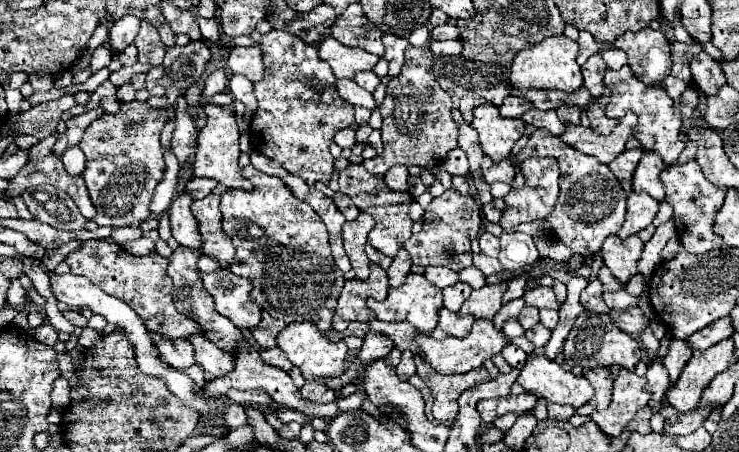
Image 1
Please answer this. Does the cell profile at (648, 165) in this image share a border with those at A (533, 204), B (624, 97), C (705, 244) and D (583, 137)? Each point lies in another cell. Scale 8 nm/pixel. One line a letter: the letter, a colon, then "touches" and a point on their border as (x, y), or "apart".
A: apart
B: touches (657, 153)
C: touches (662, 183)
D: apart

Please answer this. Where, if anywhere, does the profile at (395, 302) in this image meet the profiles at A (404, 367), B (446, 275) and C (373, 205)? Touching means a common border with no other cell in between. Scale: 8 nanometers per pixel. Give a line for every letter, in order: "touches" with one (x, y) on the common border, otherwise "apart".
A: apart
B: touches (431, 282)
C: apart

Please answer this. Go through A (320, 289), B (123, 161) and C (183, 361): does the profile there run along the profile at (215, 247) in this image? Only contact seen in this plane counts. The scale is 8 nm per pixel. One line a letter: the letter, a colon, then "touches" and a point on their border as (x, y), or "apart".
A: touches (226, 233)
B: apart
C: apart

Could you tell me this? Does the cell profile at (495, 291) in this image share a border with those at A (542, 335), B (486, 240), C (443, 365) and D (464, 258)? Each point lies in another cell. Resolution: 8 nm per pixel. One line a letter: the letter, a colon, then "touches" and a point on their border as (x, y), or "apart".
A: apart
B: apart
C: touches (483, 318)
D: apart

